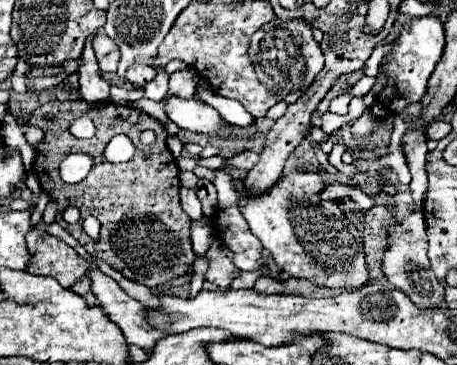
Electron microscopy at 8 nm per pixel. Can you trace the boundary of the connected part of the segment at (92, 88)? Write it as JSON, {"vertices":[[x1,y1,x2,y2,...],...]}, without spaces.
{"vertices":[[92,37,88,39,86,47,84,47,84,53,82,53,82,65,80,65,80,91,78,95,88,101,88,103,98,103,98,101,106,101,108,99,108,91,110,91,110,85,100,79,100,67,98,67,98,61,94,57,94,51,92,51]]}

